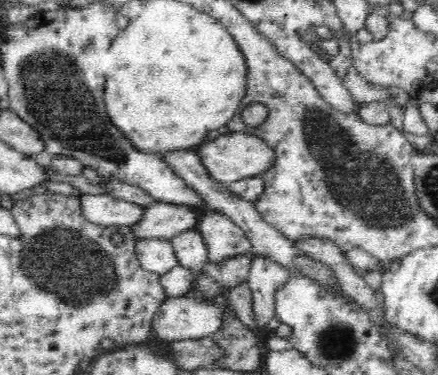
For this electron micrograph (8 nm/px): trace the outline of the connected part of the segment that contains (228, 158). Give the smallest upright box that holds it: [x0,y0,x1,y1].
[196,132,276,183]

